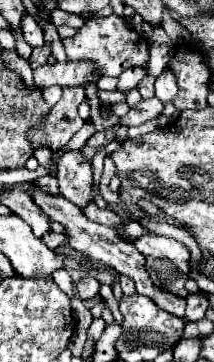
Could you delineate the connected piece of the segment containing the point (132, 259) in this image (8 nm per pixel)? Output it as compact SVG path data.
M32 183L32 191L34 191L34 201L36 201L36 205L38 205L52 221L58 221L58 223L62 223L62 225L66 227L66 233L68 233L68 237L70 237L70 245L72 245L76 251L88 255L90 259L98 259L98 261L106 263L108 267L112 267L114 271L118 271L118 273L122 273L122 275L132 277L134 283L136 283L136 291L138 291L140 295L150 297L160 309L164 309L164 311L168 311L168 313L172 313L172 315L176 315L176 317L184 317L184 309L186 309L184 297L176 297L174 293L164 293L162 289L158 289L158 287L152 283L152 279L148 277L148 273L146 273L146 269L144 269L144 257L142 257L142 253L134 247L134 243L122 239L114 229L104 227L104 225L98 225L98 223L86 219L86 217L82 215L82 211L80 211L76 205L72 205L66 197L60 197L60 193L58 193L58 195L44 193L36 183Z

